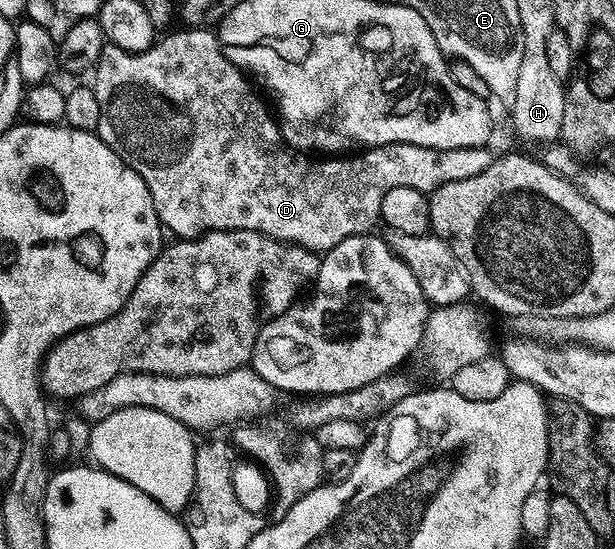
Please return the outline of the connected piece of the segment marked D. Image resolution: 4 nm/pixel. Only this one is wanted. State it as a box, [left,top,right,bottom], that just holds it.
[91,28,494,252]

